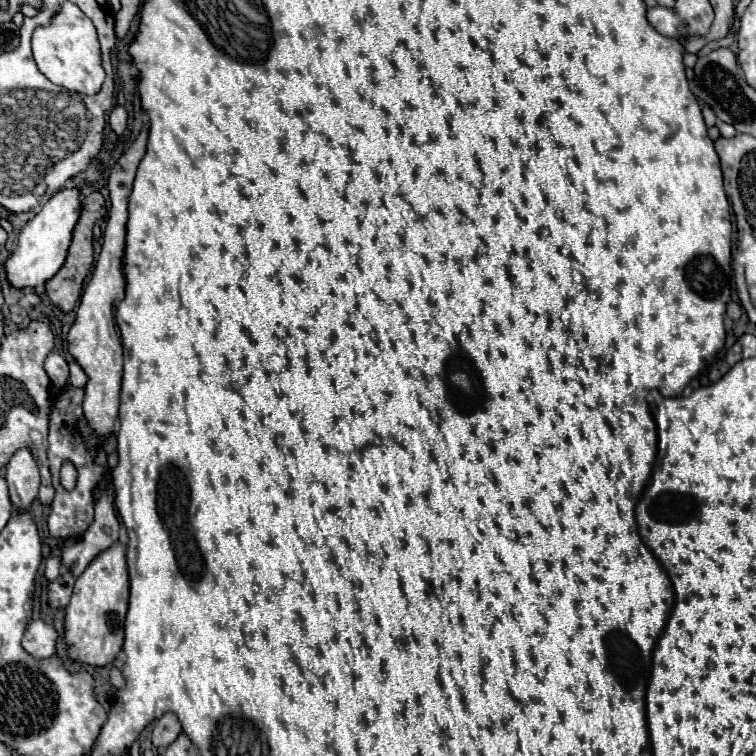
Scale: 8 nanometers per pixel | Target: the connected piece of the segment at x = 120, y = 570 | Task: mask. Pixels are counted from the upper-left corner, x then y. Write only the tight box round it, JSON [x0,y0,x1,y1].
[65,542,129,666]

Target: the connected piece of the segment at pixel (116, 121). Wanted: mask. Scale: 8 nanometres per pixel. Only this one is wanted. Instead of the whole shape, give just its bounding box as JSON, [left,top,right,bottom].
[109,106,127,134]

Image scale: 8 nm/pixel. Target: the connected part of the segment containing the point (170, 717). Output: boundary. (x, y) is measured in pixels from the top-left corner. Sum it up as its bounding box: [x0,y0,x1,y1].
[153,714,181,748]

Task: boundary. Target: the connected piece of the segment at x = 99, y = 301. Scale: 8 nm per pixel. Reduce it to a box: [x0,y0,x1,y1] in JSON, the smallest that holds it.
[67,126,147,438]

